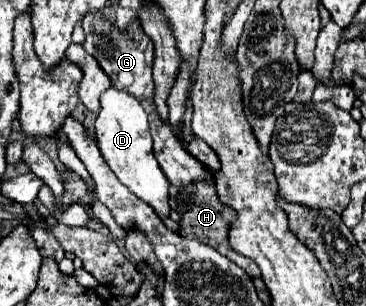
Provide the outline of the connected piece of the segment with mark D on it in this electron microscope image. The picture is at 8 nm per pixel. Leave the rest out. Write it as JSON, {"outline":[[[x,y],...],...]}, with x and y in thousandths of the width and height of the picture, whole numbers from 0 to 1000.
{"outline":[[[301,284],[273,317],[273,369],[262,382],[262,461],[279,513],[311,559],[311,572],[393,663],[415,676],[432,709],[464,709],[464,605],[448,578],[421,500],[415,500],[415,448],[404,428],[404,389],[388,343],[350,304],[317,297]]]}

